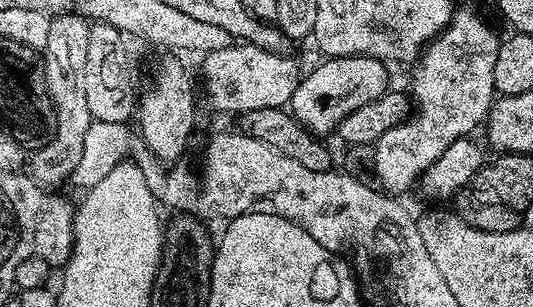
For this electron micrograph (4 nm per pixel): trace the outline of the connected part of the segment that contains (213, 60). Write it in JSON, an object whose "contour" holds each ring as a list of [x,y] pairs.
{"contour":[[[232,44],[205,55],[201,62],[206,98],[226,114],[241,116],[260,108],[285,107],[298,87],[300,69],[290,56],[268,52],[259,46]]]}

